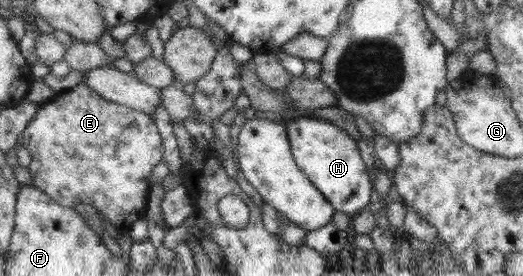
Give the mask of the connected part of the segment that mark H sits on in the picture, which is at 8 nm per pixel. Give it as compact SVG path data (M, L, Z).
M313 115L293 117L286 127L297 165L328 199L335 211L350 216L368 209L372 197L372 181L367 175L367 165L358 141L338 125Z

